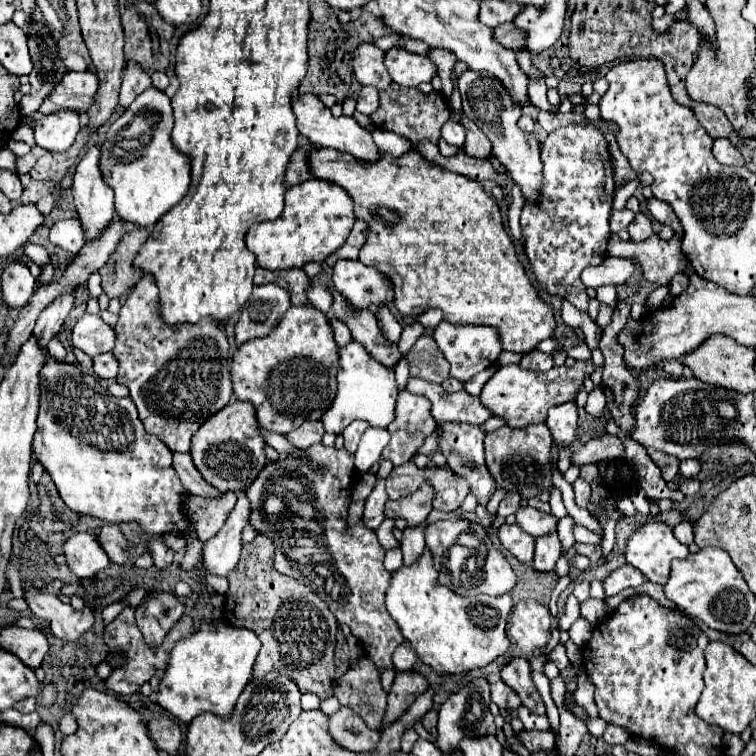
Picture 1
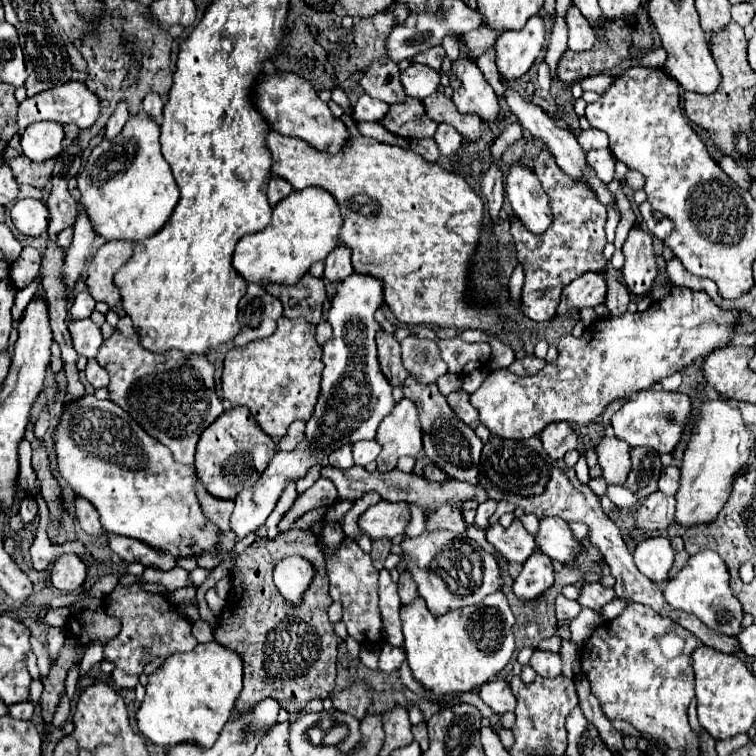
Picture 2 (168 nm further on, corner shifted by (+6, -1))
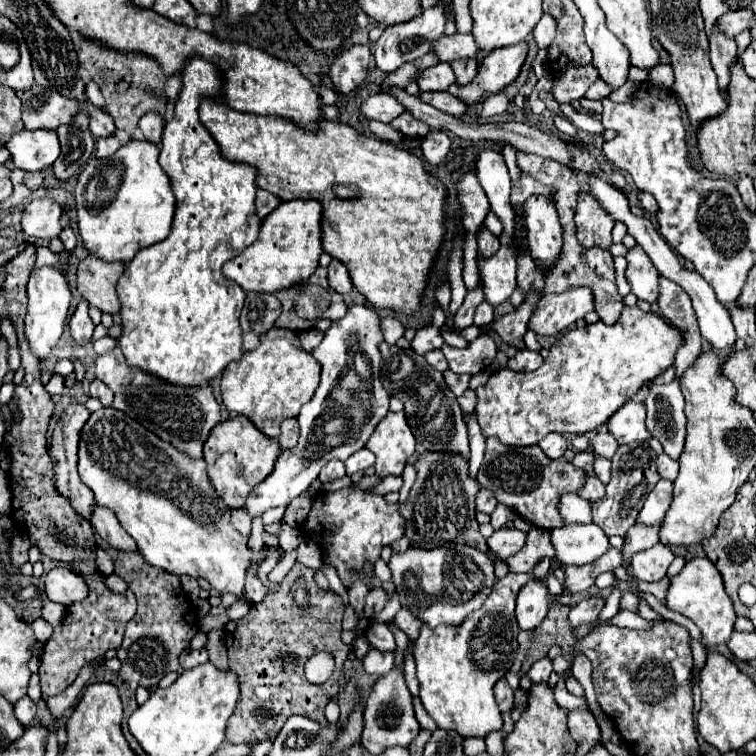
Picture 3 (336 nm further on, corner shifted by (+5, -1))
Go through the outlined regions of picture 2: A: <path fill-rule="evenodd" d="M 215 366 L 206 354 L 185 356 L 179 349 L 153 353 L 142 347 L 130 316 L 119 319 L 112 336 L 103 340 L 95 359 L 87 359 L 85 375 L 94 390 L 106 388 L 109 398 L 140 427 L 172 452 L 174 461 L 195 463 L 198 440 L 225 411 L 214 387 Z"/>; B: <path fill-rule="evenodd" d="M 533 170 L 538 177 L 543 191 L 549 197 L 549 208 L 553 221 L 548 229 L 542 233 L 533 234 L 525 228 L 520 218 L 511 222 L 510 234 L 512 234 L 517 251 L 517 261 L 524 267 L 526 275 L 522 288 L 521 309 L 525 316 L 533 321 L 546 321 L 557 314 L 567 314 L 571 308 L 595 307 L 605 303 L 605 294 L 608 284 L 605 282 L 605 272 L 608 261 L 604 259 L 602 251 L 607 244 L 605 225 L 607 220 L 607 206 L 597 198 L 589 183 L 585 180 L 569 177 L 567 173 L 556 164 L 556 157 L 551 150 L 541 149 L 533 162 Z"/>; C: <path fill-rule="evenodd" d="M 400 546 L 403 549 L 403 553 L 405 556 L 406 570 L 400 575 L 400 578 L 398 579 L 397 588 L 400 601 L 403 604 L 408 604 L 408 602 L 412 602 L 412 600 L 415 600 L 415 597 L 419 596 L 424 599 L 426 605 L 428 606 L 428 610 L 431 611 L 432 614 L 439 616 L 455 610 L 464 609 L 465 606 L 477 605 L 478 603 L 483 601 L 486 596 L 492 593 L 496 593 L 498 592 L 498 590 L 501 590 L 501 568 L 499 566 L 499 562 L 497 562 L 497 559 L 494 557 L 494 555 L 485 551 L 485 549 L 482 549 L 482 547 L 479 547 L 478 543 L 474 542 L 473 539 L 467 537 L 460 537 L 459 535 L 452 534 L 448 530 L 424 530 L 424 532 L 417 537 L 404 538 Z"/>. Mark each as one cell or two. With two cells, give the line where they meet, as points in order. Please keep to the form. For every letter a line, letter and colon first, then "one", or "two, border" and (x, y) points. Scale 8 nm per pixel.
A: two, border (95, 357), (95, 360), (108, 373), (107, 386)
B: two, border (603, 272), (584, 271), (576, 276), (562, 290), (559, 303), (556, 306), (557, 313)
C: two, border (406, 569), (411, 575), (419, 595)

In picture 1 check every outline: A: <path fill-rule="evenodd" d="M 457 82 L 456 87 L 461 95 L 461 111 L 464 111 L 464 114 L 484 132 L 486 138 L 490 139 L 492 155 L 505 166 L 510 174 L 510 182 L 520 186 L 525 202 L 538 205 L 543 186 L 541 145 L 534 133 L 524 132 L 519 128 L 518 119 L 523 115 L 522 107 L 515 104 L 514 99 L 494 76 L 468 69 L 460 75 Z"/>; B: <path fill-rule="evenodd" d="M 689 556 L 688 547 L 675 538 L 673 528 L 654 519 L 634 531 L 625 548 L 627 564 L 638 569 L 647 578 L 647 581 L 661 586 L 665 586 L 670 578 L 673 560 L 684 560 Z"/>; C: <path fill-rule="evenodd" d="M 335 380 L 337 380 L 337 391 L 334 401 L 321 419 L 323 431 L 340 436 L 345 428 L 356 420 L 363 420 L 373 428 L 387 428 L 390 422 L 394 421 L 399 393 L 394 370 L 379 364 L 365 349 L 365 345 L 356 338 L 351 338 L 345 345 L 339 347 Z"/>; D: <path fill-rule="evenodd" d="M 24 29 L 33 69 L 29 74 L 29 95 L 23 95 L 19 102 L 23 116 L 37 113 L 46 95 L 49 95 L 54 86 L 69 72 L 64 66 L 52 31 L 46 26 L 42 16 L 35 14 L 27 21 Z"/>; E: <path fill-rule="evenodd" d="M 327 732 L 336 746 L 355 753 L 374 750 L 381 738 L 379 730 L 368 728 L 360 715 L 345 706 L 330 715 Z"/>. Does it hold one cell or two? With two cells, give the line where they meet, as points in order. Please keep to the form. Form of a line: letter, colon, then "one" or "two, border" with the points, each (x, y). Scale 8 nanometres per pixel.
A: one
B: one
C: one
D: one
E: one

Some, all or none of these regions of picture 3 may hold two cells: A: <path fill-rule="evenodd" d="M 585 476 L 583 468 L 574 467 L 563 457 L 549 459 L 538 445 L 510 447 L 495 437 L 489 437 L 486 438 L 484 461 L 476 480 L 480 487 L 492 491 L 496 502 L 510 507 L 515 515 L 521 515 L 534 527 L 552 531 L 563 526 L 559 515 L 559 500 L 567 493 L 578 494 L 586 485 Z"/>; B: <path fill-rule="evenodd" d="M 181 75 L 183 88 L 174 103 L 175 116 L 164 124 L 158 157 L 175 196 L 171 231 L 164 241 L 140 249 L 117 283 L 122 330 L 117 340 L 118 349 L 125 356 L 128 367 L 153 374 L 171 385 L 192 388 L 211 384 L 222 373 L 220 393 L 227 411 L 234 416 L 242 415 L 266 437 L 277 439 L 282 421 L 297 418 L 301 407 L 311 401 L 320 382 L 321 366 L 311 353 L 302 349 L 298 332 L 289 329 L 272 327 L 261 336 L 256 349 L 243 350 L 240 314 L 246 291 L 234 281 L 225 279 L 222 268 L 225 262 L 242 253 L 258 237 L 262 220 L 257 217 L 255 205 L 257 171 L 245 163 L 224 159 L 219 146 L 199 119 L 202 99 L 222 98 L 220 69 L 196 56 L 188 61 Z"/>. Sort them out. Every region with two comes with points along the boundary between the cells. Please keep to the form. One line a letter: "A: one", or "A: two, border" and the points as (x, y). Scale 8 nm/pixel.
A: one
B: two, border (244, 352), (239, 360), (231, 362), (222, 372)

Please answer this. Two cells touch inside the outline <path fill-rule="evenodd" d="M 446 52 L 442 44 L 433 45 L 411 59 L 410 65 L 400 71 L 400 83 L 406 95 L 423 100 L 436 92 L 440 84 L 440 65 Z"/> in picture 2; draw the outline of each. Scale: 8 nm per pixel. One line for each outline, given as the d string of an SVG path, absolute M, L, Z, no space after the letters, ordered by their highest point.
M442 44L433 45L431 48L425 49L424 52L414 56L411 62L428 65L429 68L440 71L444 56L446 56L446 52Z
M411 62L404 71L400 71L400 83L406 95L423 100L436 92L440 84L441 72L428 65Z

